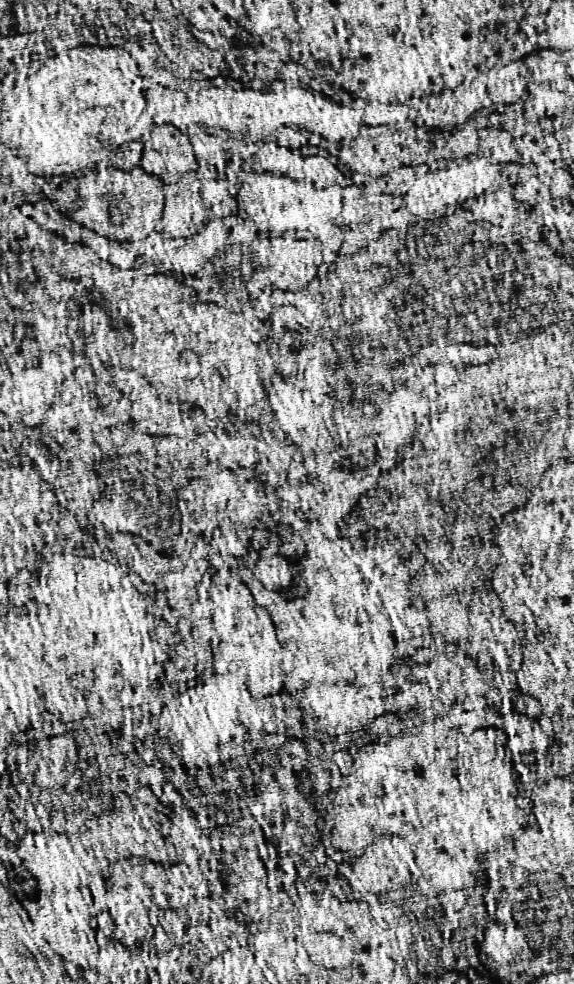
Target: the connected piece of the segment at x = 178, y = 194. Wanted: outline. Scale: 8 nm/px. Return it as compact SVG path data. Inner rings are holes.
M184 176L176 184L164 186L164 210L160 226L168 238L186 238L204 222L204 206L198 200L200 180Z

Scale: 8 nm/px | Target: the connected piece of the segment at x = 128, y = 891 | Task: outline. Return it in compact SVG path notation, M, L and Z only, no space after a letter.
M136 856L118 858L108 868L106 886L108 886L108 894L110 894L108 914L112 916L112 920L116 924L116 932L122 940L122 946L136 948L144 940L150 940L154 934L154 928L170 900L172 884L168 882L166 868L162 864L146 860L146 858L136 858Z

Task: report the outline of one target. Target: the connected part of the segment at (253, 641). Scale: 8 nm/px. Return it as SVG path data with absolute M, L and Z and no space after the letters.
M218 570L208 588L210 618L212 618L212 666L216 672L226 672L228 660L246 670L246 688L252 696L278 696L284 686L284 672L280 668L280 642L264 608L254 602L250 590L230 570Z

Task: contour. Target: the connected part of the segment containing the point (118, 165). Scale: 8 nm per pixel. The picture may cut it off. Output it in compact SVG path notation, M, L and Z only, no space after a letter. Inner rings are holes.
M132 140L132 142L126 142L124 146L118 148L116 152L116 158L114 158L114 168L116 170L128 170L128 168L134 168L140 160L140 152L142 152L142 144Z

